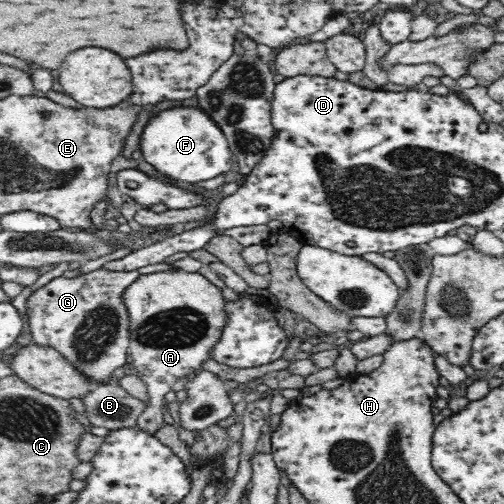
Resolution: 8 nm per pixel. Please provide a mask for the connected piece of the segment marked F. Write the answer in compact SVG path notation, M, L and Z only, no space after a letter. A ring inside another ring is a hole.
M179 105L160 110L144 124L139 136L140 152L154 170L172 180L172 184L187 186L227 174L232 170L232 151L218 123L198 106Z

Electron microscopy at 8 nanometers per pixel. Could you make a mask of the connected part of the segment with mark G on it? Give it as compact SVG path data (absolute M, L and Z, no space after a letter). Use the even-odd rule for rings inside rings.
M96 269L82 273L75 278L63 275L54 278L48 284L36 288L26 298L28 328L32 336L32 344L49 346L60 353L82 378L98 385L112 383L110 377L116 368L129 367L129 324L128 311L122 305L121 292L138 276L137 271L110 272Z

